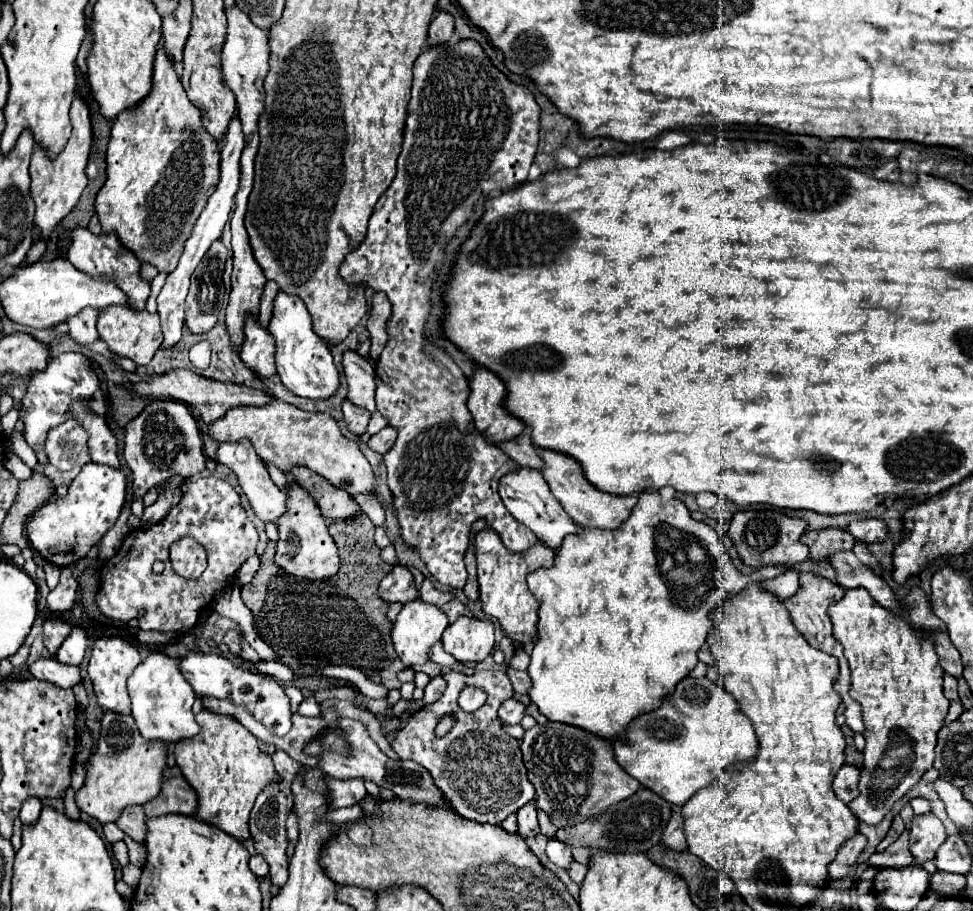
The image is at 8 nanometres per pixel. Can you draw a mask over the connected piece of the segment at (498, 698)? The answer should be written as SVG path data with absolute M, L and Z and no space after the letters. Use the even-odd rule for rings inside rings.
M447 670L443 672L443 678L447 680L443 696L435 704L423 706L415 712L407 726L395 734L391 746L401 760L413 760L431 772L435 784L451 802L453 812L467 820L501 824L509 814L515 814L521 806L535 798L535 788L527 780L519 742L505 732L505 724L497 716L497 708L503 700L513 696L511 680L505 670L485 670L471 676ZM467 686L481 688L487 694L487 702L473 714L463 712L457 702L461 690ZM443 714L453 714L457 722L447 736L435 738L433 730Z

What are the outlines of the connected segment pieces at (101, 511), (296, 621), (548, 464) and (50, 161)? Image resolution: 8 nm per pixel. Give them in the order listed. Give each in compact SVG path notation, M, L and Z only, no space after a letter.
M89 462L71 482L65 498L57 498L41 506L27 522L27 538L31 546L51 564L69 566L85 558L93 544L117 522L127 496L127 478L119 468Z
M361 512L357 520L349 520L349 524L329 524L329 534L337 536L335 542L341 552L341 568L337 576L329 580L303 580L297 576L289 576L281 572L275 564L275 544L269 540L265 552L261 554L261 568L253 576L253 582L241 588L241 598L247 608L253 612L253 624L259 636L277 652L287 654L293 658L319 658L329 664L343 664L361 670L365 676L373 676L375 672L391 666L397 658L397 652L391 642L393 622L387 618L389 604L383 604L379 596L379 582L381 578L393 568L391 564L379 558L379 546L373 540L375 526L373 522Z
M535 446L537 452L541 452L541 460L545 460L545 470L541 470L543 478L547 480L553 496L561 502L561 506L565 508L565 512L583 528L607 528L613 530L617 528L625 516L629 516L629 512L633 510L633 506L637 504L637 496L613 496L609 492L601 492L599 488L593 488L589 484L589 480L585 480L585 472L581 468L581 464L577 464L577 460L573 460L569 454L557 454L555 450L545 450Z
M75 96L73 106L71 106L71 124L73 124L73 134L67 140L65 148L51 158L47 154L47 148L41 144L35 146L31 154L31 194L35 200L35 224L41 228L43 238L47 238L53 228L59 224L61 218L65 218L71 208L79 202L81 192L87 186L87 174L85 166L89 160L91 144L93 144L93 126L91 126L91 116L89 116L89 104L83 96Z

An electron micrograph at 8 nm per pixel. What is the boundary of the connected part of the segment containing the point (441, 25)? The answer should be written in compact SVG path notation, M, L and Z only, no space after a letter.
M439 10L429 26L429 38L427 44L441 44L453 36L453 16L445 10Z

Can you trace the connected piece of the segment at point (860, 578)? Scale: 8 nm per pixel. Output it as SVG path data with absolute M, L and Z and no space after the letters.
M835 552L829 558L829 564L833 566L835 574L837 574L837 584L841 588L865 588L869 590L869 594L885 608L899 608L897 600L891 592L891 588L879 578L875 576L869 568L865 568L859 558L853 552Z

